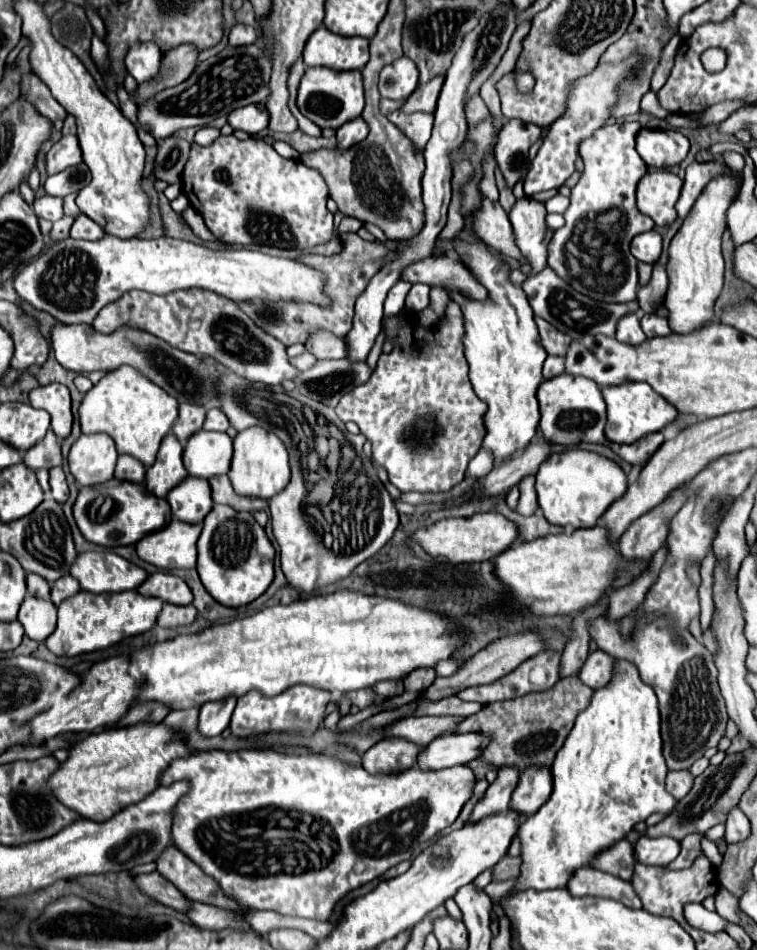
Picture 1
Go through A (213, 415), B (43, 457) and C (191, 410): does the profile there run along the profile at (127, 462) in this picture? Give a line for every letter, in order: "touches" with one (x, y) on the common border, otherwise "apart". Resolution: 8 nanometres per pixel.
A: apart
B: apart
C: apart

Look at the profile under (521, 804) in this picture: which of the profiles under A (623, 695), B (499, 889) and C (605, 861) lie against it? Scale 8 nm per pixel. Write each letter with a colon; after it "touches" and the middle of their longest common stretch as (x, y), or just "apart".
A: touches (547, 798)
B: apart
C: apart

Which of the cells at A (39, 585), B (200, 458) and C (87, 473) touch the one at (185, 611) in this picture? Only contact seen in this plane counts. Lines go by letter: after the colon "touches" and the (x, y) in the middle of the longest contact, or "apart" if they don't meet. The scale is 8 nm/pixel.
A: apart
B: apart
C: apart

